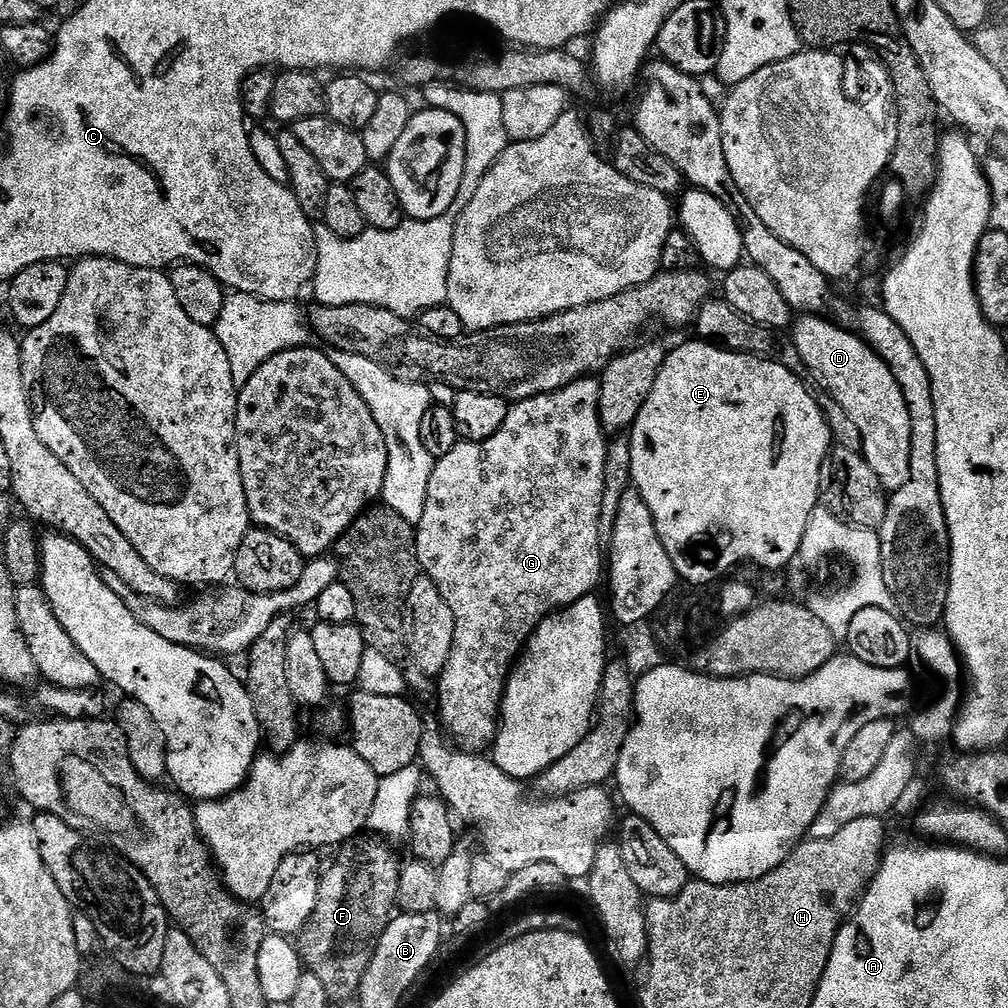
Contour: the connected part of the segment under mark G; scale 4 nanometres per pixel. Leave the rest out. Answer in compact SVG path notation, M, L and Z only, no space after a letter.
M585 378L575 380L570 386L554 390L550 394L542 394L529 400L517 400L509 407L506 422L502 422L502 430L498 430L498 434L494 434L488 440L457 442L454 450L450 450L450 454L433 463L430 486L426 490L426 510L422 510L420 523L415 525L416 552L421 573L429 576L434 586L438 586L442 598L450 602L450 610L454 610L456 619L454 646L450 650L446 666L440 671L438 692L440 688L440 720L448 727L447 735L459 751L480 754L496 743L496 729L500 727L500 704L504 701L504 687L508 685L508 673L517 663L524 645L532 636L532 631L550 613L568 608L584 596L593 595L597 591L596 583L599 580L601 583L605 575L606 552L599 534L599 515L602 514L604 471L609 441L600 424L599 397L599 379Z

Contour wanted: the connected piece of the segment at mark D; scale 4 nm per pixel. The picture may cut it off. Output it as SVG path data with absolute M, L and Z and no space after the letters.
M820 314L801 315L791 329L791 343L796 345L807 375L812 375L824 387L821 389L850 414L850 422L858 426L864 461L878 474L885 492L891 494L910 476L910 410L906 410L906 398L902 398L886 362L865 340L824 319L828 318Z

